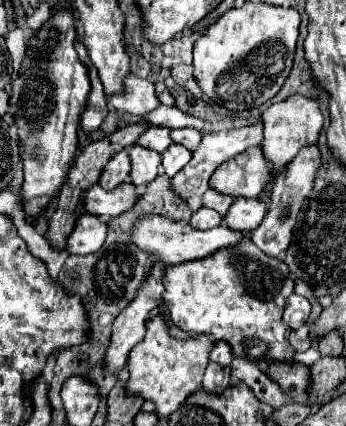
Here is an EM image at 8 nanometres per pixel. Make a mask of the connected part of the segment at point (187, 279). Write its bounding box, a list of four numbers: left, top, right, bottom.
[161,240,293,360]

